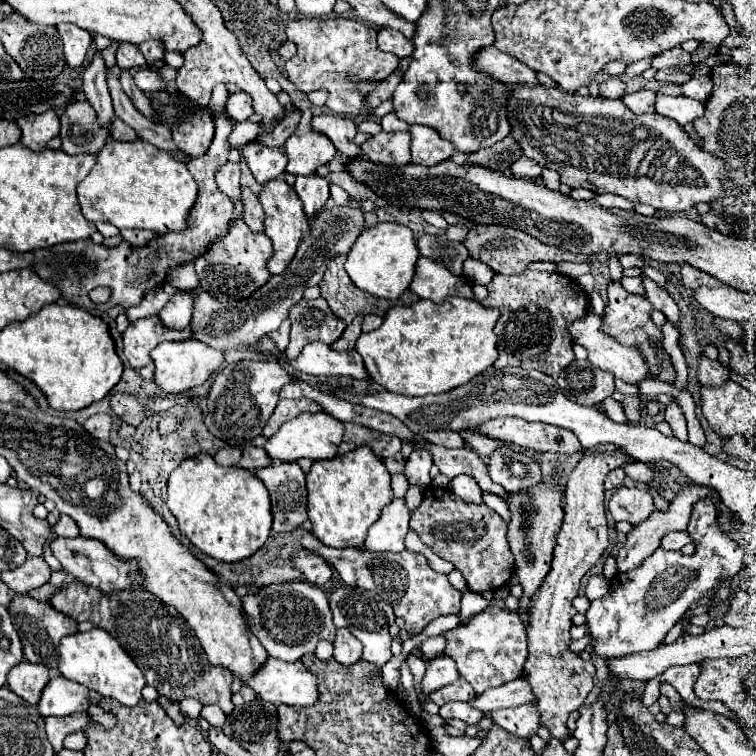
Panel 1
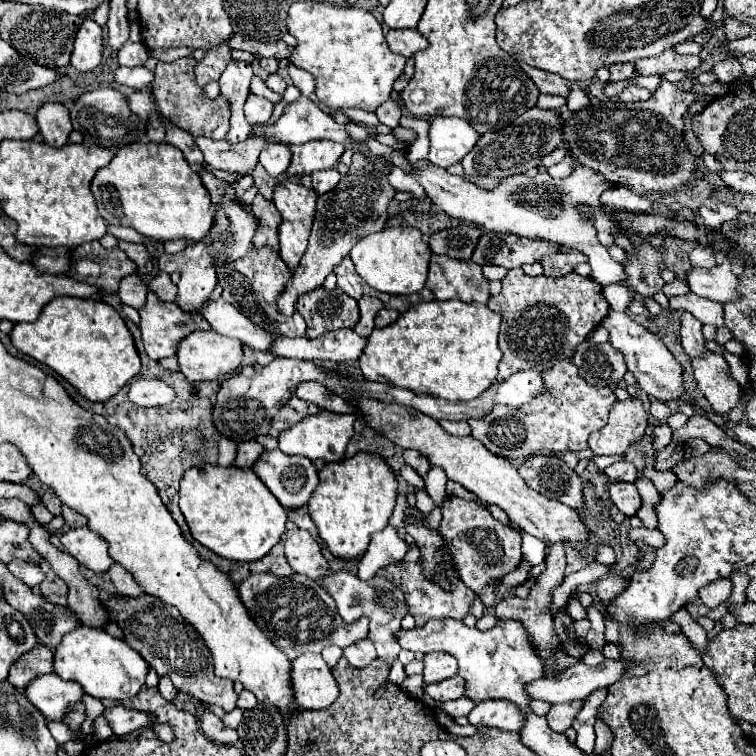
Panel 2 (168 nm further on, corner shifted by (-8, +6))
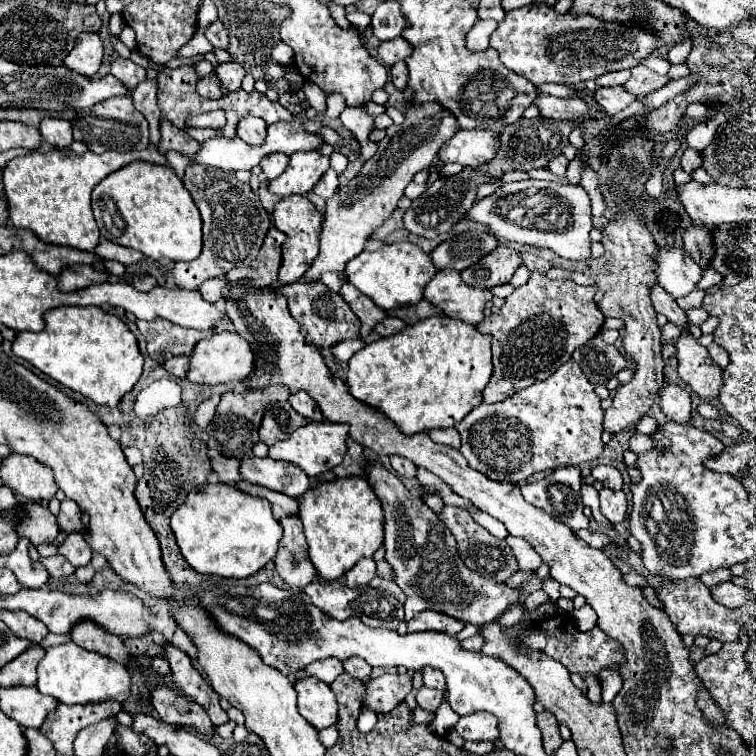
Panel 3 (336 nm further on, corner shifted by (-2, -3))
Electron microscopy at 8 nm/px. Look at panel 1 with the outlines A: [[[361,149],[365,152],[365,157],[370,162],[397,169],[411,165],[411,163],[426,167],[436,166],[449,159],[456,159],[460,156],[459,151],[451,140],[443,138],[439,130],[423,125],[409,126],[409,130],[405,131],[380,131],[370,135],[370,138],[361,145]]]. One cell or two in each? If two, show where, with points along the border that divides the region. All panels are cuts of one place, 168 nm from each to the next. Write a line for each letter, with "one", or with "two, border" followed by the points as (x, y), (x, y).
A: two, border (409, 130), (411, 135), (410, 157), (412, 162)

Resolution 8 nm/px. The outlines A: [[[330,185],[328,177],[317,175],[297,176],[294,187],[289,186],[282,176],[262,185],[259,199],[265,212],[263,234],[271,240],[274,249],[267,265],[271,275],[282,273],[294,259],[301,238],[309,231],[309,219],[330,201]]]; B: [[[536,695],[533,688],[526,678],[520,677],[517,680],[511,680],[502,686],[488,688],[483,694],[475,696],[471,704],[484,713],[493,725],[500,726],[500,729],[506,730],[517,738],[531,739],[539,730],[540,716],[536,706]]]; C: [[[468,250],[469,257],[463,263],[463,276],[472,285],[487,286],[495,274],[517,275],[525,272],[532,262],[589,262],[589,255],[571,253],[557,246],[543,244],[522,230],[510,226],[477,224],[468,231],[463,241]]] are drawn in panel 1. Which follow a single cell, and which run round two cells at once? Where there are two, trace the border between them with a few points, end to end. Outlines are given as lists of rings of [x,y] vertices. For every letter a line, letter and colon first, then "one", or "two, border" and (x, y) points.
A: two, border (294, 187), (301, 199), (303, 210), (309, 218)
B: two, border (534, 703), (523, 703), (513, 707), (500, 707), (484, 714)
C: two, border (468, 257), (481, 261), (495, 273)

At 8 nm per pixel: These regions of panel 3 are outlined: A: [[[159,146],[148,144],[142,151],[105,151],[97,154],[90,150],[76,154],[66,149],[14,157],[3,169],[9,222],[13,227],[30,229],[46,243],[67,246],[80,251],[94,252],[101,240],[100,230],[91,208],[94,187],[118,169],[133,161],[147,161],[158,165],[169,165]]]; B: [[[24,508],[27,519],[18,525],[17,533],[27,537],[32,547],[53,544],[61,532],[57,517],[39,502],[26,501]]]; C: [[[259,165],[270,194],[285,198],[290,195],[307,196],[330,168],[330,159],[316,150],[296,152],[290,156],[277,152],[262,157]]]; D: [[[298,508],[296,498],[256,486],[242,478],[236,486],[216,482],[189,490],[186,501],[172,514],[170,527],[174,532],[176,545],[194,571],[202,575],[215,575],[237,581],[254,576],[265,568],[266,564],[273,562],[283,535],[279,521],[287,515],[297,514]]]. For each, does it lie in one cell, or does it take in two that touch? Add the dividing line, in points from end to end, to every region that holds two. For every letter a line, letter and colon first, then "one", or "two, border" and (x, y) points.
A: one
B: one
C: two, border (289, 156), (283, 171), (272, 179), (267, 180)
D: two, border (234, 486), (252, 496), (264, 498), (271, 507), (272, 515), (278, 521)

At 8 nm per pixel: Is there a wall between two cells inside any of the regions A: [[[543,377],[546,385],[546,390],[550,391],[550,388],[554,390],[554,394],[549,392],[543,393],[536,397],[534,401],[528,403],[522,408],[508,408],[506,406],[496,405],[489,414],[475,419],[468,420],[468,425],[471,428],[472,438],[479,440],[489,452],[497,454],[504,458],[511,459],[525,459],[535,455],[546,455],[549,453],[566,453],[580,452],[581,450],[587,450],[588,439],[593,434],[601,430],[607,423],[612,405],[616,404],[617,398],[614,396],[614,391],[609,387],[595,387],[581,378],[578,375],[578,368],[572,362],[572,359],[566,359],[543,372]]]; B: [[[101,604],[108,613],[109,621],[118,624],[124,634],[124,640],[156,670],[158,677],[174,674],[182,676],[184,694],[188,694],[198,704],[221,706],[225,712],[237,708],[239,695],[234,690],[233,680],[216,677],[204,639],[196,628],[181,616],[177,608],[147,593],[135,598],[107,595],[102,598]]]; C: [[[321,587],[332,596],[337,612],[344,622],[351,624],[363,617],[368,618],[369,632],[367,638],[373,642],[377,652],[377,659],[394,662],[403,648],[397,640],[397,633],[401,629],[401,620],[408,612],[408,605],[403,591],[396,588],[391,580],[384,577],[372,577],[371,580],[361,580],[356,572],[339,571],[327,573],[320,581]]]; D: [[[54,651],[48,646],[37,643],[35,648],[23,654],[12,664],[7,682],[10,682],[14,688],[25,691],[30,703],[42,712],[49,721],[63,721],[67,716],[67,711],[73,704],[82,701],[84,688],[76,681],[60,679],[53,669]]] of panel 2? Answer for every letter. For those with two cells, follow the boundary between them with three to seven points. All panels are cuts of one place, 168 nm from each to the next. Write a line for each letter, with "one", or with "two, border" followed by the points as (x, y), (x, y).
A: one
B: one
C: one
D: two, border (53, 673), (38, 675), (25, 690)

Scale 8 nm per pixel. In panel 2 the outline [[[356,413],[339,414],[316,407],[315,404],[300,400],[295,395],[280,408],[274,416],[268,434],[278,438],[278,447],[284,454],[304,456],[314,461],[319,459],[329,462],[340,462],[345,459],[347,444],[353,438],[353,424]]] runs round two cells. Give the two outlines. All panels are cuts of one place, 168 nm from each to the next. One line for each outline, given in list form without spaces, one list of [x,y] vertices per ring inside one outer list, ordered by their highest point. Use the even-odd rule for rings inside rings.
[[[292,395],[288,403],[282,406],[280,411],[274,416],[268,434],[277,438],[282,430],[294,426],[294,424],[303,420],[305,416],[316,414],[319,410],[321,408],[316,407],[315,404],[300,400],[300,398]]]
[[[321,409],[316,414],[305,416],[303,420],[290,426],[286,430],[282,430],[278,438],[278,447],[284,454],[304,456],[314,461],[319,459],[329,462],[340,462],[345,459],[347,444],[353,438],[353,424],[357,420],[356,413],[339,414]]]

